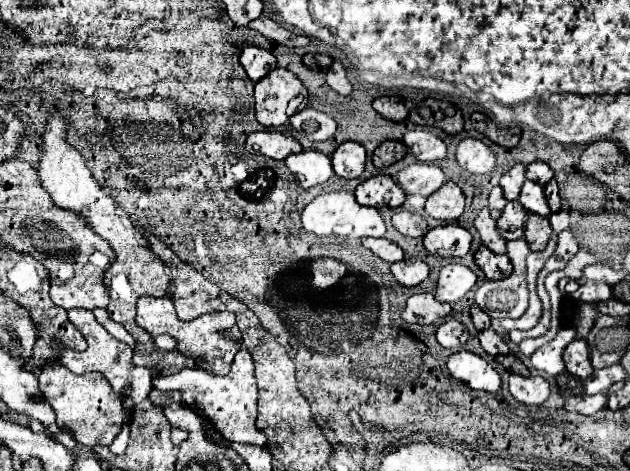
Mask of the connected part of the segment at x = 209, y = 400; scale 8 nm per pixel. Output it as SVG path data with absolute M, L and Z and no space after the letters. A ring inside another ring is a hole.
M244 347L236 353L232 369L224 377L212 375L202 369L184 368L174 375L154 377L152 383L160 391L180 391L182 403L188 405L192 411L196 411L202 419L210 421L228 441L248 443L248 445L264 445L266 443L264 433L260 433L254 425L258 389L256 389L256 379L254 379L254 361Z

